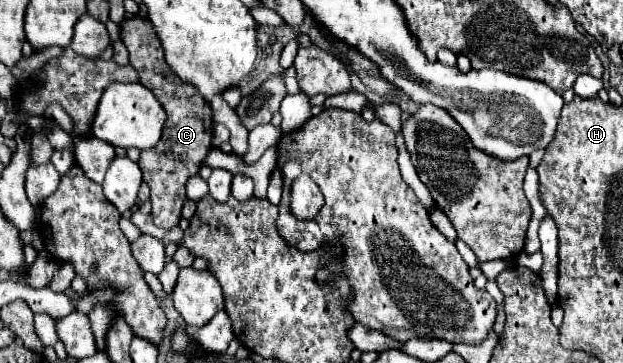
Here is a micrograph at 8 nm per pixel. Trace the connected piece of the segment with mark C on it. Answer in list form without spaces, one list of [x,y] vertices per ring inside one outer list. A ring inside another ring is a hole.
[[[141,17],[125,19],[121,23],[121,39],[129,49],[133,67],[139,71],[139,81],[157,95],[157,99],[167,111],[163,137],[157,143],[157,147],[141,153],[139,167],[143,171],[143,181],[151,187],[151,207],[153,207],[155,223],[163,229],[171,229],[181,219],[187,179],[199,173],[207,153],[211,151],[213,113],[209,103],[197,91],[197,87],[183,83],[181,79],[177,79],[177,75],[173,75],[171,67],[165,63],[161,41],[153,31],[149,19],[141,19]]]

